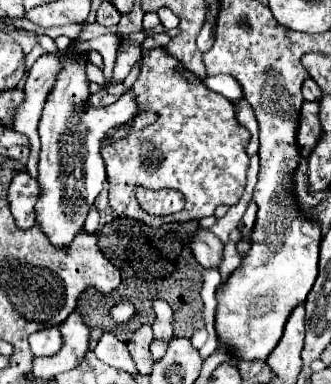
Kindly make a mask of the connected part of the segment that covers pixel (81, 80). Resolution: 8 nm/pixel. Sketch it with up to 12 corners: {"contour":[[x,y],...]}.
{"contour":[[88,54],[50,90],[36,226],[68,248],[106,180],[100,142],[138,110],[88,106]]}

